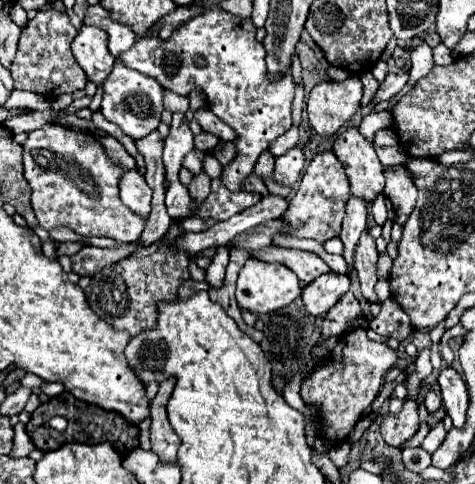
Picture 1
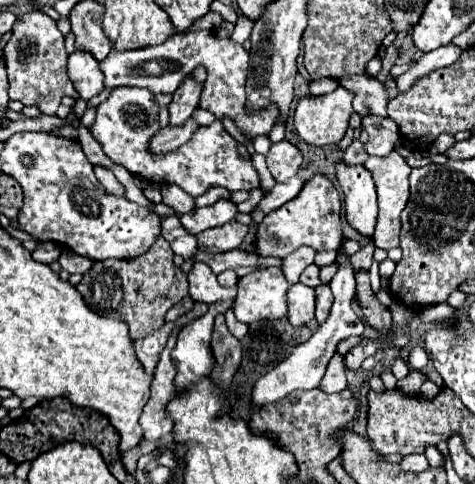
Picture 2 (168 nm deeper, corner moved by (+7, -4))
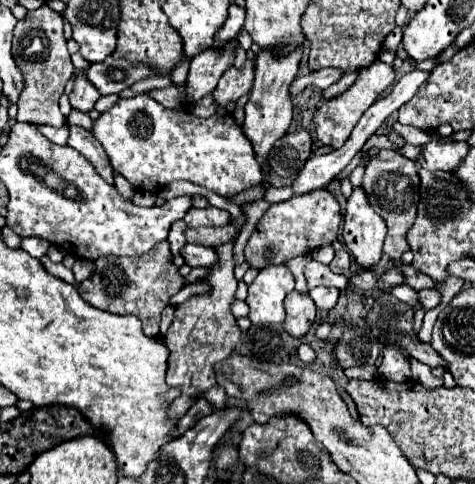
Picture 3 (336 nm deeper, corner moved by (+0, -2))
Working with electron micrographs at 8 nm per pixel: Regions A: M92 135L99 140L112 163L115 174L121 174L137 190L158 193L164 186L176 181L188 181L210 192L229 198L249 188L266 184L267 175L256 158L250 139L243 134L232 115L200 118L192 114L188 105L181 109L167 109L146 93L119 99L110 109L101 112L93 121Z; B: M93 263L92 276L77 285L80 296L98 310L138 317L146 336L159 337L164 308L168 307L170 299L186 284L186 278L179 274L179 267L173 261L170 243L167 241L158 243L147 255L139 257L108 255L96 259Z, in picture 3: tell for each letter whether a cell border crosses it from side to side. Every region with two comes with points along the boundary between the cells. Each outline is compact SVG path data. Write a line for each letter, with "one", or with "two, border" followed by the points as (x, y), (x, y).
A: one
B: one

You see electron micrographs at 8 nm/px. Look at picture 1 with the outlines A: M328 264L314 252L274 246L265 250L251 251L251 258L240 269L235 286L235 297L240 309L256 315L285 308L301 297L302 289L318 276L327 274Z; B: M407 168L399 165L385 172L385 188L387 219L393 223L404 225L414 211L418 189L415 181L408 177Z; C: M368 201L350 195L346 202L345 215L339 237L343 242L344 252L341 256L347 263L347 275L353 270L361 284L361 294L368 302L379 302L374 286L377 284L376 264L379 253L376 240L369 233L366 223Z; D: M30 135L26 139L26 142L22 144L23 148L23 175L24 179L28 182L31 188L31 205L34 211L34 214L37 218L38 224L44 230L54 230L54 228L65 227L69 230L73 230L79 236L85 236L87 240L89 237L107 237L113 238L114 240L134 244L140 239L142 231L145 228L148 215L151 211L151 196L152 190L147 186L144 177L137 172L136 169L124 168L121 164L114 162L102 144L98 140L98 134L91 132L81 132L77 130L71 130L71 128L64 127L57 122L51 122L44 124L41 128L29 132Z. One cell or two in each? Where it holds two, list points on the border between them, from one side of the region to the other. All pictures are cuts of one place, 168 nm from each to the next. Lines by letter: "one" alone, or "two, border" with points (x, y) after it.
A: two, border (251, 257), (255, 256), (260, 260), (283, 263), (293, 271), (302, 288)
B: one
C: two, border (365, 227), (354, 247), (354, 255), (352, 257), (352, 267), (354, 269)
D: two, border (128, 170), (119, 180), (119, 198), (128, 208), (146, 219)

